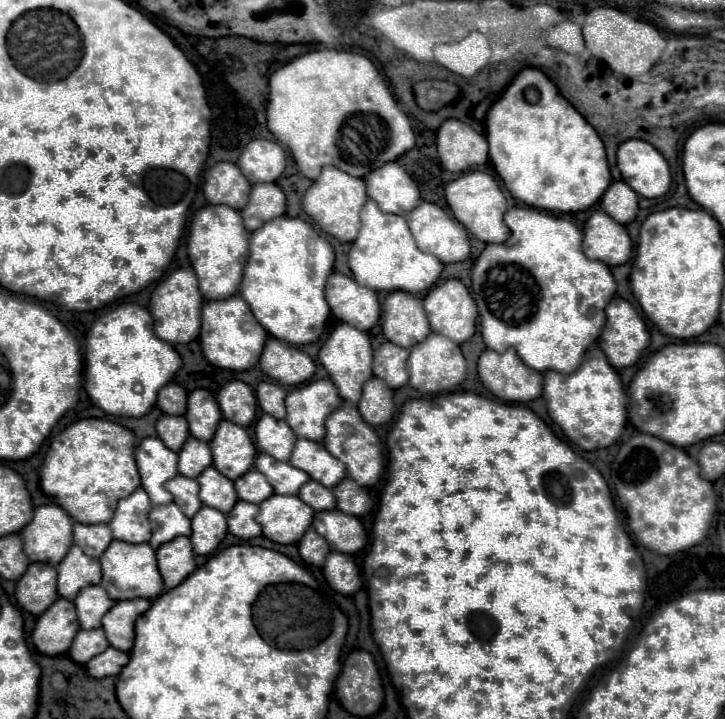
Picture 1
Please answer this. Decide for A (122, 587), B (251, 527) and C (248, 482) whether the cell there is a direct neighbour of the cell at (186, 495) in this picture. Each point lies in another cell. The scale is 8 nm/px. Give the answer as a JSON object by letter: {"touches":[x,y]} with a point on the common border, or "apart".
{"A":"apart","B":"apart","C":"apart"}

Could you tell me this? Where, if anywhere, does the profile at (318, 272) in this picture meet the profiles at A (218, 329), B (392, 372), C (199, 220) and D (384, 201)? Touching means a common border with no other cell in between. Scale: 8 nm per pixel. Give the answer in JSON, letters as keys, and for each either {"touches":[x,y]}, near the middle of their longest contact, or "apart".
{"A":{"touches":[255,318]},"B":"apart","C":{"touches":[244,265]},"D":"apart"}

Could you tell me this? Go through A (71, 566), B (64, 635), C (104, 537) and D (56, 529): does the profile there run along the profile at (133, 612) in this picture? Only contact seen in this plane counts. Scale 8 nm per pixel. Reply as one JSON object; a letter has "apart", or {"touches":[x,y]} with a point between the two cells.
{"A":"apart","B":"apart","C":"apart","D":"apart"}

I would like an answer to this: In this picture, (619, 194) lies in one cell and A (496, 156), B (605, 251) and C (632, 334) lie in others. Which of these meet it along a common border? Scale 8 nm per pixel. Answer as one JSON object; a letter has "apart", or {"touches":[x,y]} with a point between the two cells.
{"A":{"touches":[605,190]},"B":{"touches":[612,217]},"C":"apart"}

